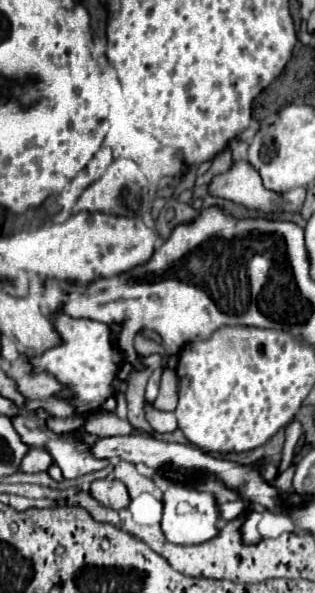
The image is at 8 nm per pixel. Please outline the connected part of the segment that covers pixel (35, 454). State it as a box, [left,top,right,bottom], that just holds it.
[22,447,52,473]

